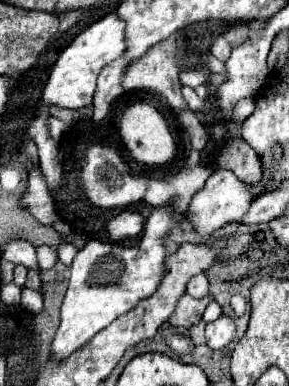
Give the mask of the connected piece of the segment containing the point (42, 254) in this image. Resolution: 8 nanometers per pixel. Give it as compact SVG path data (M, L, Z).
M39 247L37 249L37 265L39 269L51 269L57 261L57 253L53 253L51 247Z

